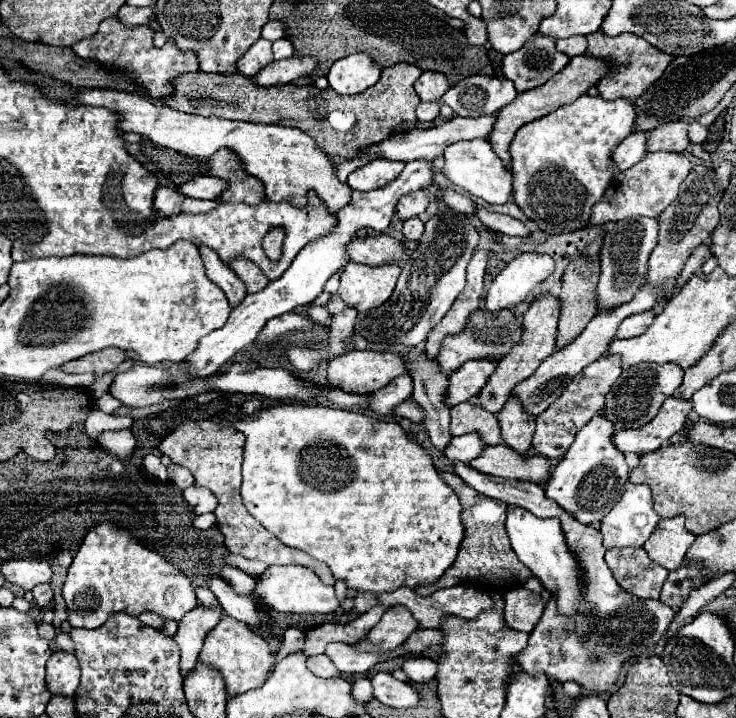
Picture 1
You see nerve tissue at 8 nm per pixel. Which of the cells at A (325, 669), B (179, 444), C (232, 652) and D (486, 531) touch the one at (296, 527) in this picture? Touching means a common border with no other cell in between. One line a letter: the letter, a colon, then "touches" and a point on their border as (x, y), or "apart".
A: apart
B: touches (257, 519)
C: apart
D: touches (462, 525)

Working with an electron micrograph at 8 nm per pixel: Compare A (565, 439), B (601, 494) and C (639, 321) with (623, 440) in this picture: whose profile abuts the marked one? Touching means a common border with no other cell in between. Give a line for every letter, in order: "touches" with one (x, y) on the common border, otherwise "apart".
A: apart
B: touches (616, 445)
C: apart

